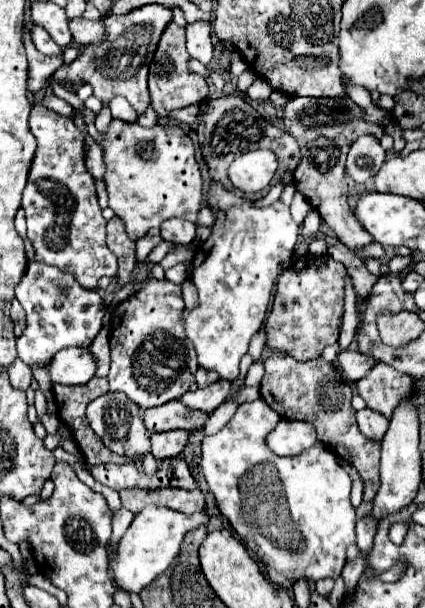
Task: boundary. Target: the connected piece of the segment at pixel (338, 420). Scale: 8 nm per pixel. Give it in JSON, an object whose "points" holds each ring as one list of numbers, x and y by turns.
{"points":[[272,353,264,359,264,377,260,383,260,395,262,399,282,417,290,421,308,421,314,425,318,439,330,447,338,457,348,461,358,469,358,473,364,479,364,503,358,509,358,517,364,517,374,501,376,489,380,485,378,479,378,467,380,467,380,443,364,439,364,435,358,431,356,425,356,411,352,409,352,387,346,383,338,369,324,361,324,359,312,359,312,361,296,361,290,355]]}

